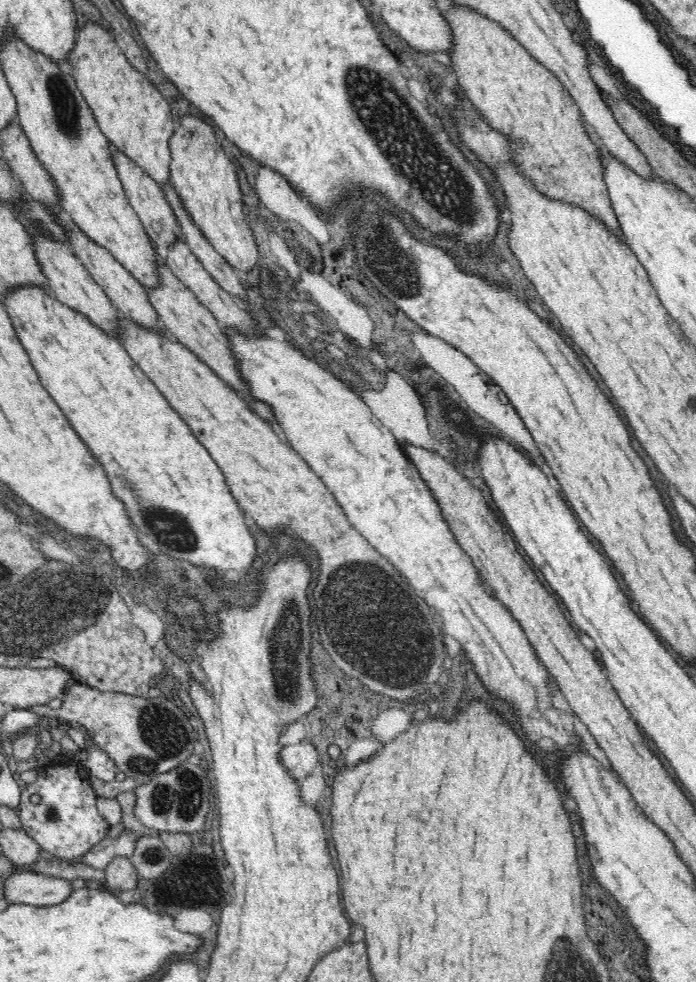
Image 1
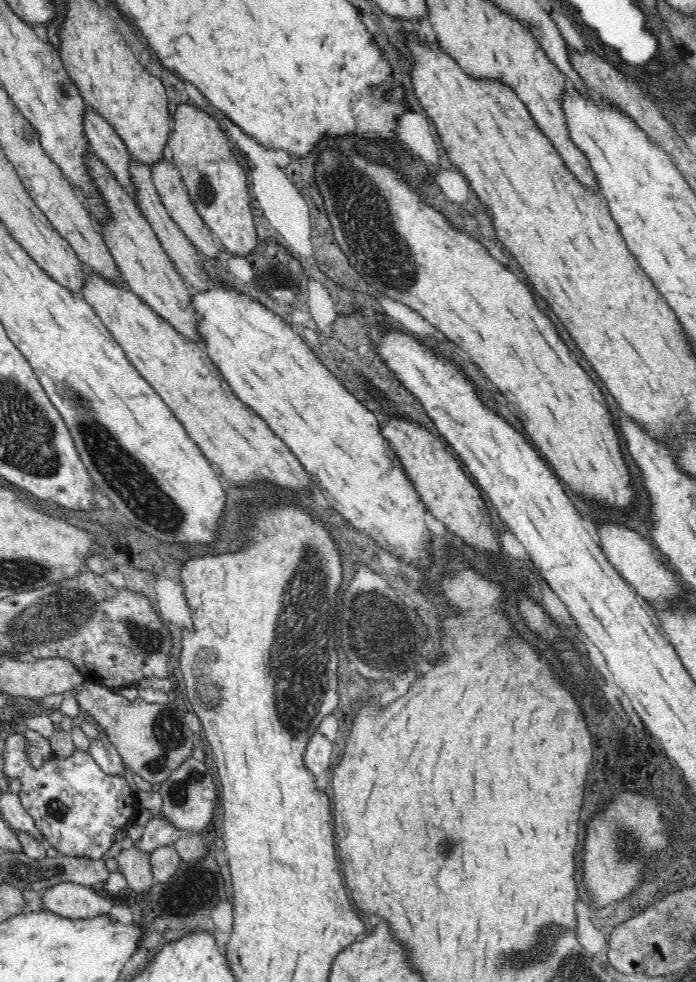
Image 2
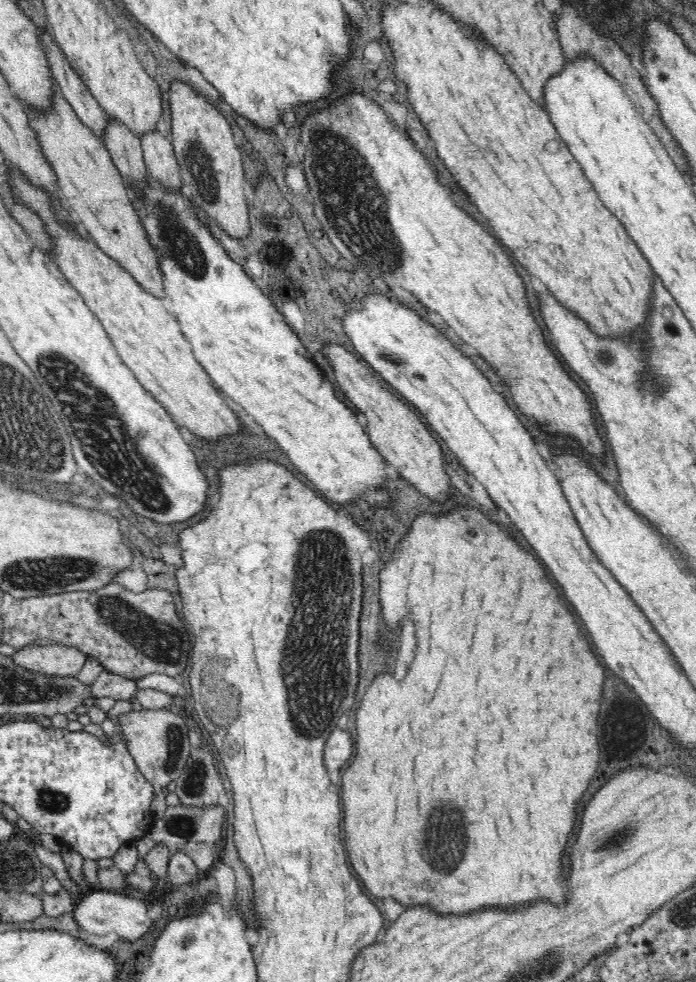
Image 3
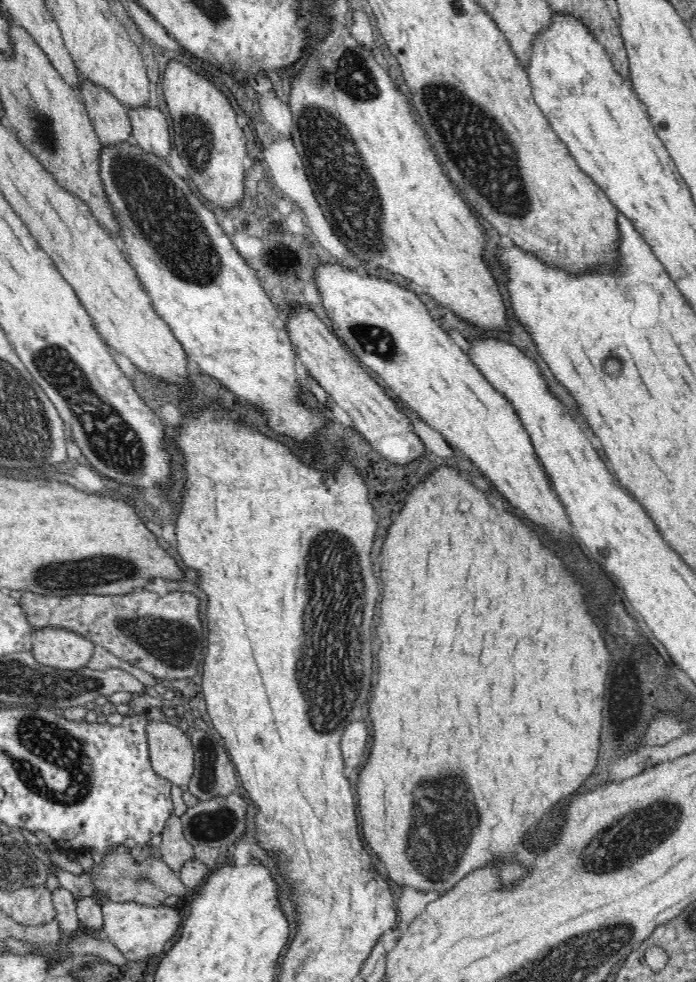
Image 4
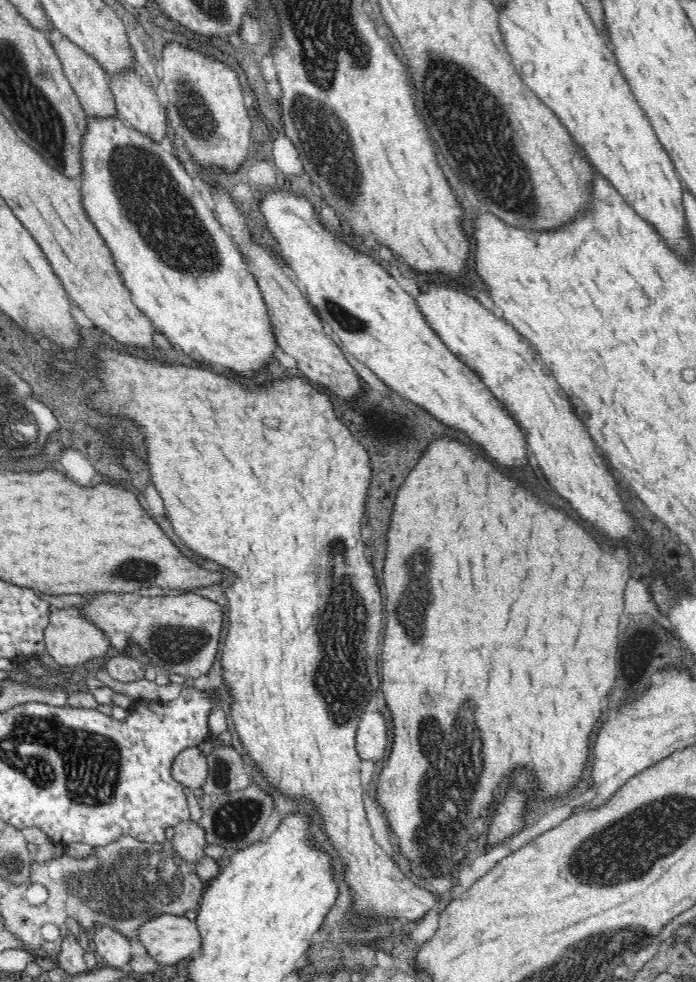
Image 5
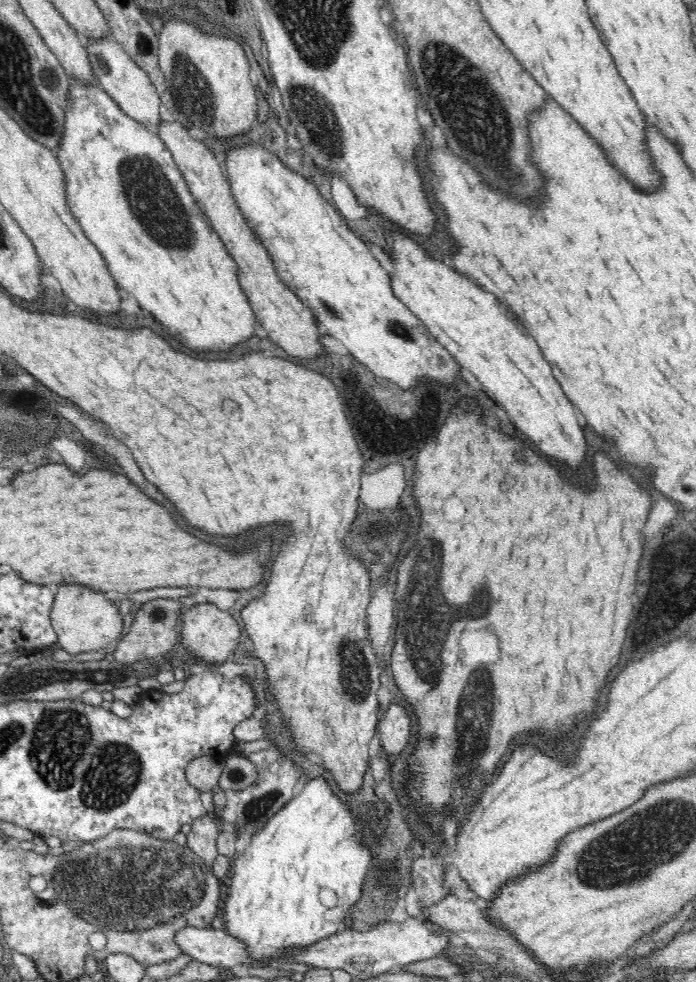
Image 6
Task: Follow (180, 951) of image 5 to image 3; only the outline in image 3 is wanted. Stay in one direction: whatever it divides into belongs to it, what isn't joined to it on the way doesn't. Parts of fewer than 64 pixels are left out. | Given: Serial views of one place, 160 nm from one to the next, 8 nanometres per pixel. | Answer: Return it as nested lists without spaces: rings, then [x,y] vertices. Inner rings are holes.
[[[99,888],[91,889],[86,892],[80,900],[73,902],[70,914],[74,921],[82,927],[84,932],[96,936],[106,936],[106,934],[116,934],[122,940],[134,942],[142,938],[146,932],[150,932],[154,919],[148,916],[148,907],[140,899],[121,896],[118,892],[101,890]]]

